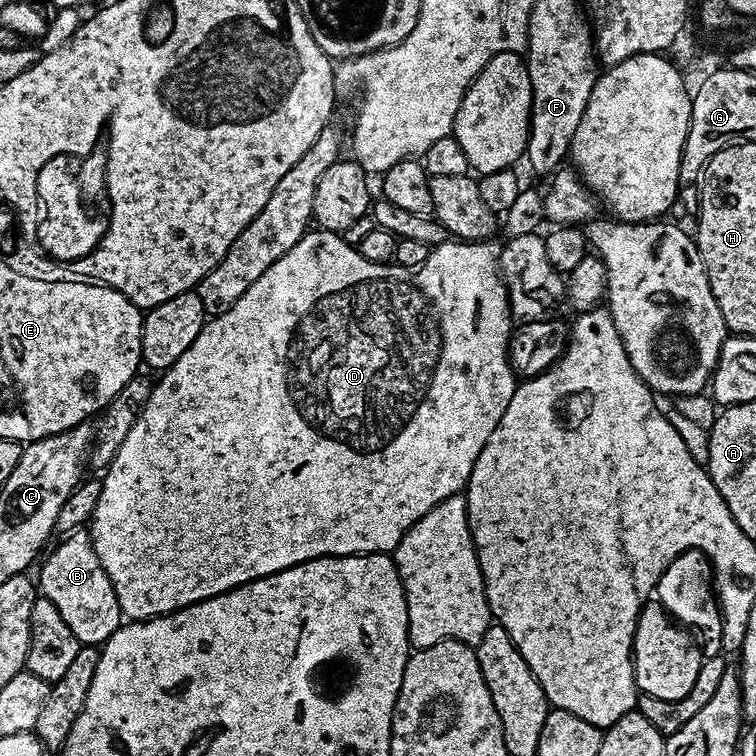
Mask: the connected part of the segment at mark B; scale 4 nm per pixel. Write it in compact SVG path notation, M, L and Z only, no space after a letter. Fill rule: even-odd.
M77 530L65 535L52 553L43 557L44 565L38 576L38 592L41 597L54 602L62 622L70 626L70 634L84 646L103 646L120 629L122 613L114 586L98 558L87 531Z

